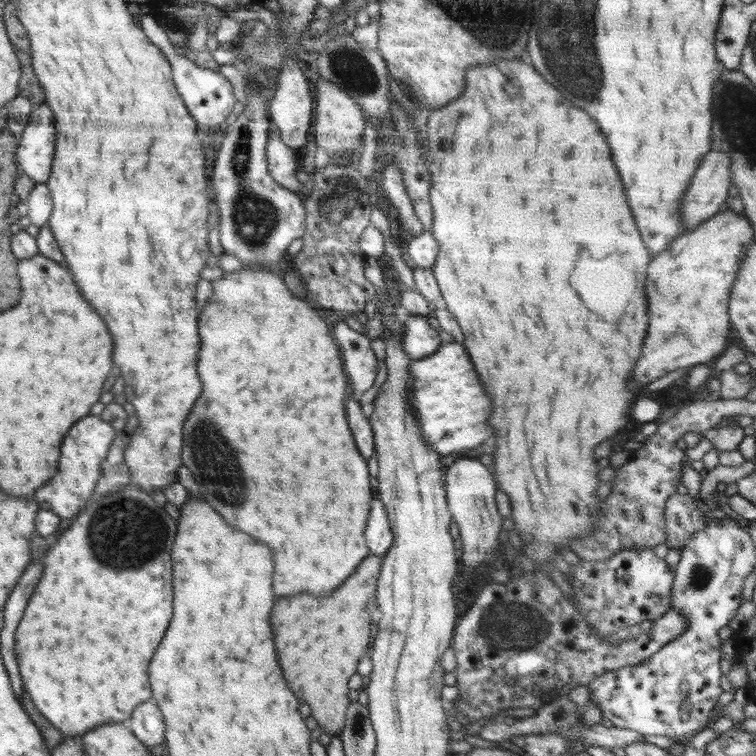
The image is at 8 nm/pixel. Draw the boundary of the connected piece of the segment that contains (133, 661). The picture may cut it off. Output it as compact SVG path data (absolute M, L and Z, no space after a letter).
M138 486L123 488L122 491L110 492L103 497L93 499L82 509L72 520L72 524L61 532L57 540L49 547L50 552L45 554L46 568L42 570L42 578L26 606L26 612L22 616L22 622L18 624L16 630L16 656L18 656L18 666L20 674L24 680L24 688L30 694L36 710L49 720L63 737L83 736L88 731L92 731L103 724L108 723L128 723L132 710L146 702L152 696L150 682L148 682L148 664L150 658L154 656L156 646L164 638L164 632L170 622L172 614L172 564L170 564L170 552L174 538L177 535L177 520L170 518L164 508L152 499L151 494L144 492Z

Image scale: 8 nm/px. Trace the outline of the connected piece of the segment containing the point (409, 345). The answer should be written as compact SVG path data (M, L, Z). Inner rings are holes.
M410 315L403 322L404 332L401 347L413 360L430 356L440 348L438 331L432 327L424 315Z

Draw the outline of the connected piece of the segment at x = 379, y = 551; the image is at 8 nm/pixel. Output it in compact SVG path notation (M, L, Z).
M378 496L373 498L365 534L371 554L383 557L391 547L393 532L385 506Z

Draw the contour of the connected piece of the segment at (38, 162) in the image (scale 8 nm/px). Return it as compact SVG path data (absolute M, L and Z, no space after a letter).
M43 104L31 112L16 151L21 172L36 183L46 183L51 176L58 145L55 114Z

